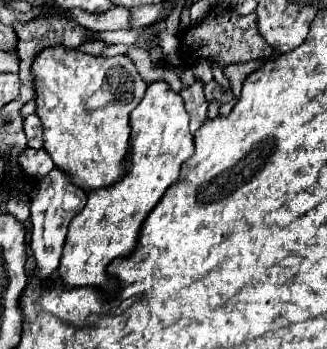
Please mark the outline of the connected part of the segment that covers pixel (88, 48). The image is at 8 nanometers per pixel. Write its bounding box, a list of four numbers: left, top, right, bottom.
[78,41,109,56]

